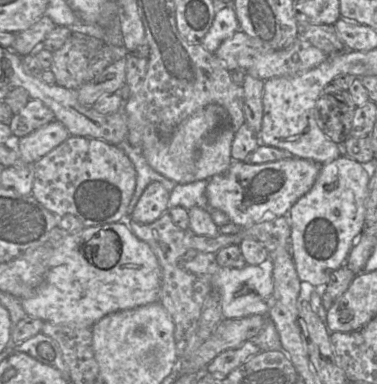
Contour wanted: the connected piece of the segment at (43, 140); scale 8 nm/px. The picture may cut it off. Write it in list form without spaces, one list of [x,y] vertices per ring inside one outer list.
[[[54,120],[28,135],[20,137],[18,152],[24,162],[33,164],[69,136],[70,133],[66,126],[58,120]]]

